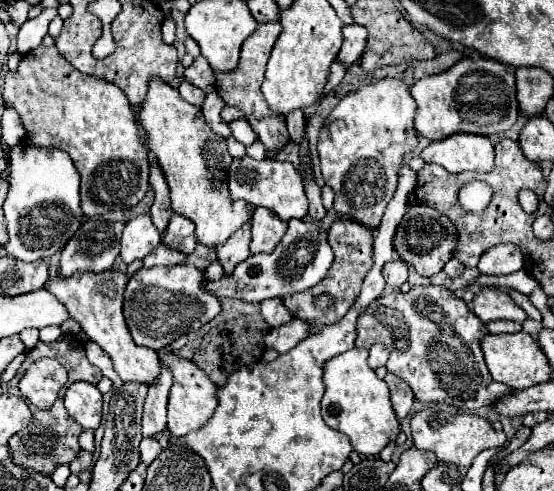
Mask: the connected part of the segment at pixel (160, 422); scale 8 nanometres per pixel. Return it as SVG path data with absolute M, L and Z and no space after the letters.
M162 365L156 383L150 385L148 395L146 395L144 415L142 415L144 437L152 437L166 427L166 403L168 403L170 387L172 387L172 371Z

